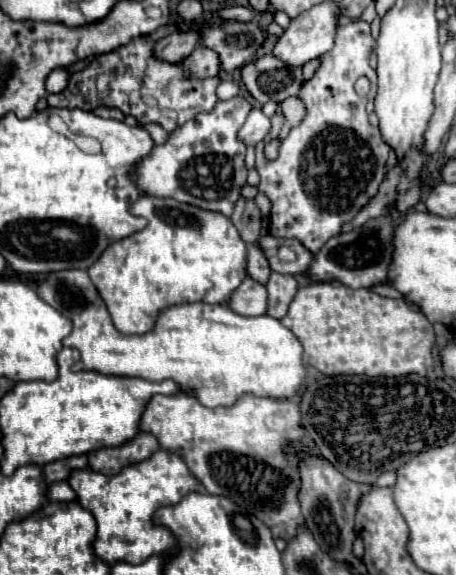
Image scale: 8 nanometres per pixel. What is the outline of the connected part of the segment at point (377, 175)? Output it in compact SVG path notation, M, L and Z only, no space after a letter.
M347 20L347 24L341 24L333 50L323 54L319 70L303 86L299 96L307 106L305 120L291 128L281 140L275 160L265 158L265 144L279 136L285 122L283 114L277 112L271 118L273 130L257 144L257 172L261 176L259 192L273 204L269 232L281 238L297 238L313 254L317 254L329 238L341 232L343 222L349 222L367 206L385 178L389 146L383 144L379 128L369 124L365 110L367 98L357 96L353 88L357 78L367 76L371 80L371 96L375 94L377 74L369 66L375 48L377 40L371 36L369 22Z

